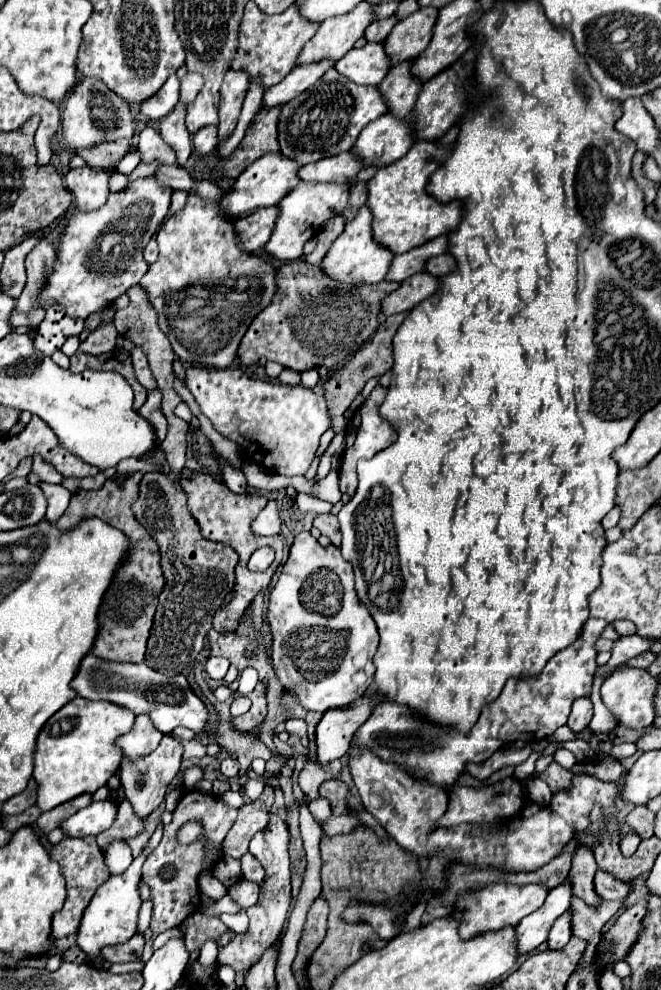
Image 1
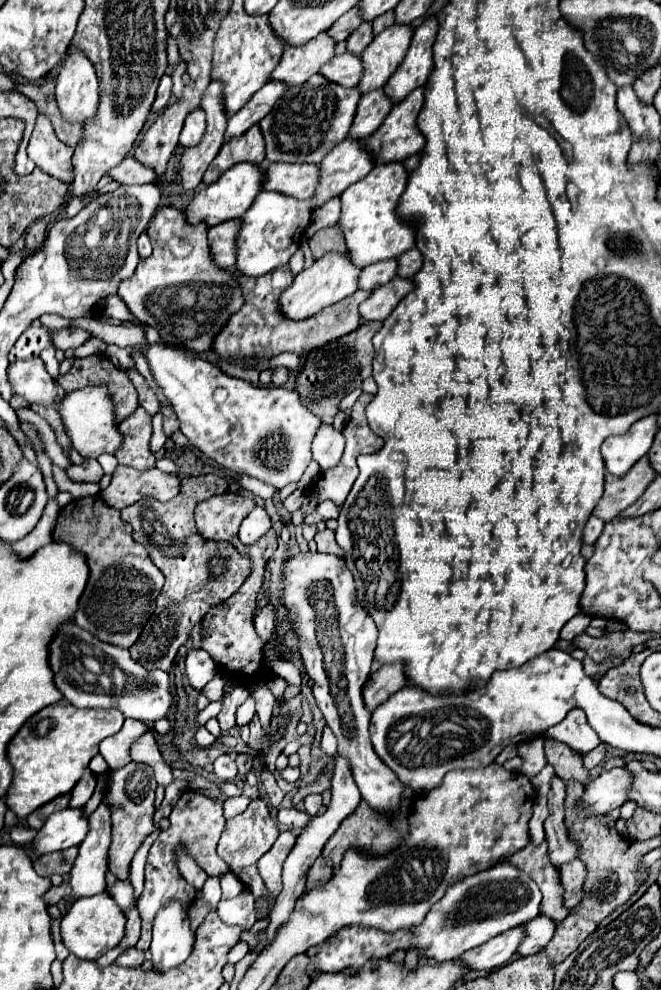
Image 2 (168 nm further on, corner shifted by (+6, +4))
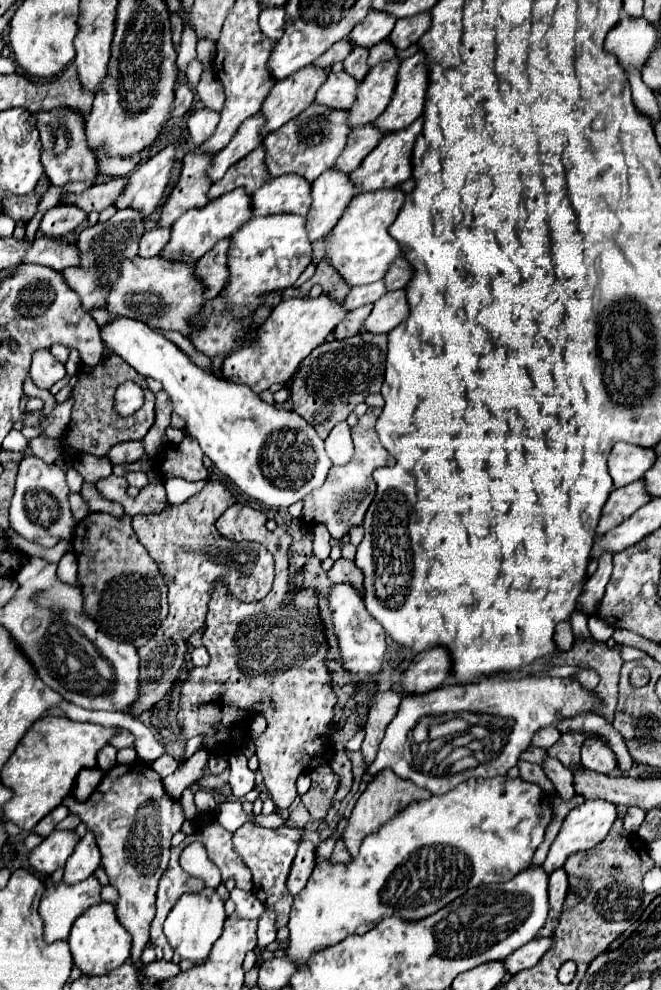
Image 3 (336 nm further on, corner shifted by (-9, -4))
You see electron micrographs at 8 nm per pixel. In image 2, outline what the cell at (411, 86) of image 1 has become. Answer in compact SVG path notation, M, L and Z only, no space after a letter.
M383 88L363 94L357 104L357 114L349 128L347 138L353 138L353 140L369 138L381 126L381 122L385 120L385 116L389 114L391 108L393 108L393 104L389 98L385 98Z

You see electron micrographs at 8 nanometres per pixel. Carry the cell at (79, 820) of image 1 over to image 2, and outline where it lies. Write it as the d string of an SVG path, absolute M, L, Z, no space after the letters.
M65 808L61 812L55 812L45 820L43 828L33 838L31 842L33 854L43 856L71 846L79 846L87 834L87 828L89 822L79 808L77 810Z

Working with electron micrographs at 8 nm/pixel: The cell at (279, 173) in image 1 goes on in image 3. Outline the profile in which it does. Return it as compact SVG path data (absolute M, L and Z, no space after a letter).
M232 190L212 202L208 202L202 208L194 208L188 210L186 214L182 214L174 224L172 224L172 236L170 242L166 244L166 248L162 250L160 256L168 258L168 260L198 260L200 256L204 256L208 250L212 250L212 246L222 240L222 238L230 238L238 226L244 226L244 222L248 222L254 214L252 214L252 198L246 190Z

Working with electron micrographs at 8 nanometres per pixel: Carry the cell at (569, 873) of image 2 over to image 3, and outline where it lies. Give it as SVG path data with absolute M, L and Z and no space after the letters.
M564 868L554 870L548 880L548 896L550 896L550 914L544 928L538 932L538 936L552 936L556 922L560 920L560 910L564 906L564 898L568 896L568 874Z

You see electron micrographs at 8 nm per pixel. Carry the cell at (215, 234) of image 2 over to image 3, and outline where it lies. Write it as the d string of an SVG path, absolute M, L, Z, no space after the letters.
M220 240L212 250L208 250L196 264L196 274L202 278L206 290L206 298L214 298L228 282L228 244L230 240Z

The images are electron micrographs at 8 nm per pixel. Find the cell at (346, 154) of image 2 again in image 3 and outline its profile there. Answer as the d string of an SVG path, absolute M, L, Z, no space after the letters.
M332 168L312 182L312 206L306 226L310 242L326 236L336 226L340 214L358 192L360 188L350 182L350 174L340 174L340 170Z

